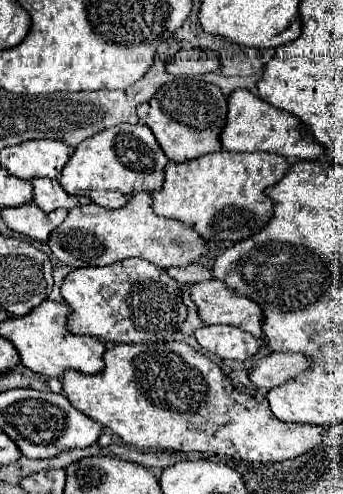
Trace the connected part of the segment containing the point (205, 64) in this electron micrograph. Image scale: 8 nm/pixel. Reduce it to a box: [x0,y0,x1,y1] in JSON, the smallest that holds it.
[166,49,220,75]

